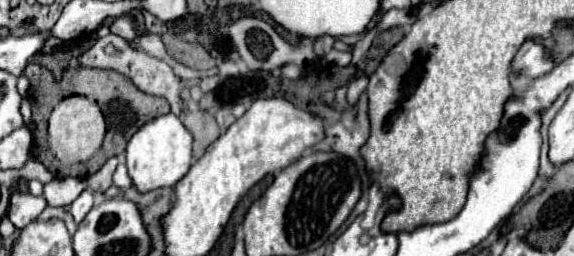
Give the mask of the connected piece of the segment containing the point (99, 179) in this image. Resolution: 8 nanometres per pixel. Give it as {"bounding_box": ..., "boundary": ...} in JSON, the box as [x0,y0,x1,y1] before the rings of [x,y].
{"bounding_box":[87,157,117,195],"boundary":[[[111,157],[95,175],[87,177],[87,187],[97,193],[97,195],[103,195],[111,185],[113,185],[113,173],[115,173],[115,167],[117,167],[117,159]]]}

